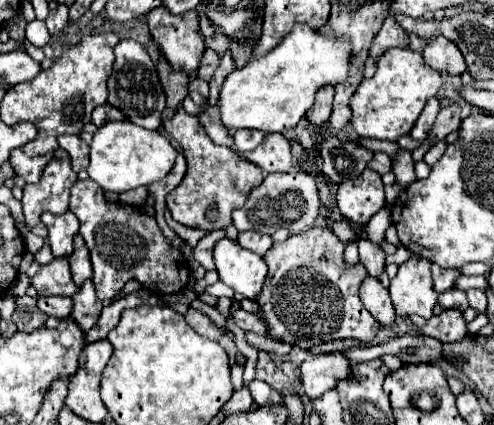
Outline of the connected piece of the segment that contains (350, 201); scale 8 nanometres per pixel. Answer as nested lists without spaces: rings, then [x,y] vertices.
[[[366,168],[356,180],[344,180],[336,192],[336,206],[354,224],[364,226],[386,204],[380,176]]]

